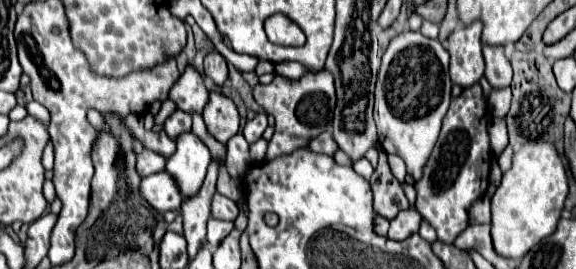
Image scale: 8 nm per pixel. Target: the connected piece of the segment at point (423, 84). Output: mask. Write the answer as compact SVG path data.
M405 31L391 39L383 53L381 69L375 85L375 123L379 143L387 153L399 155L407 163L407 173L415 179L421 177L423 165L439 137L441 119L451 101L449 79L449 53L435 39L419 31Z

